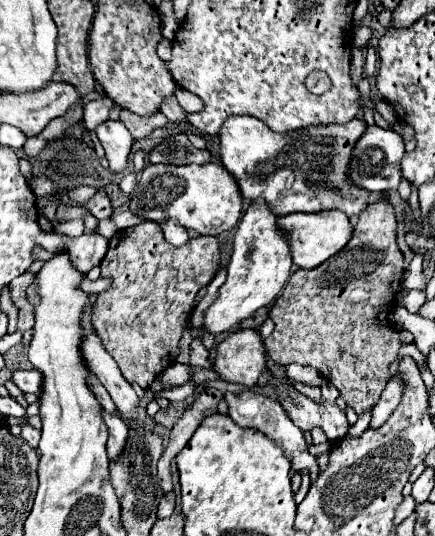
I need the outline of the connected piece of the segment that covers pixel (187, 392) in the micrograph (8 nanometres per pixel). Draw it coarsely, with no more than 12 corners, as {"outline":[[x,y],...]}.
{"outline":[[198,384],[182,386],[157,392],[154,398],[186,400],[196,394]]}

